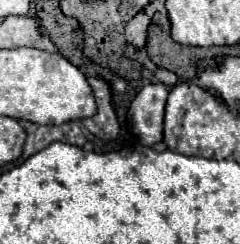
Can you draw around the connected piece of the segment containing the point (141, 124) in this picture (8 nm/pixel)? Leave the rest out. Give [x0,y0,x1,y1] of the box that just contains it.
[130,84,168,146]

